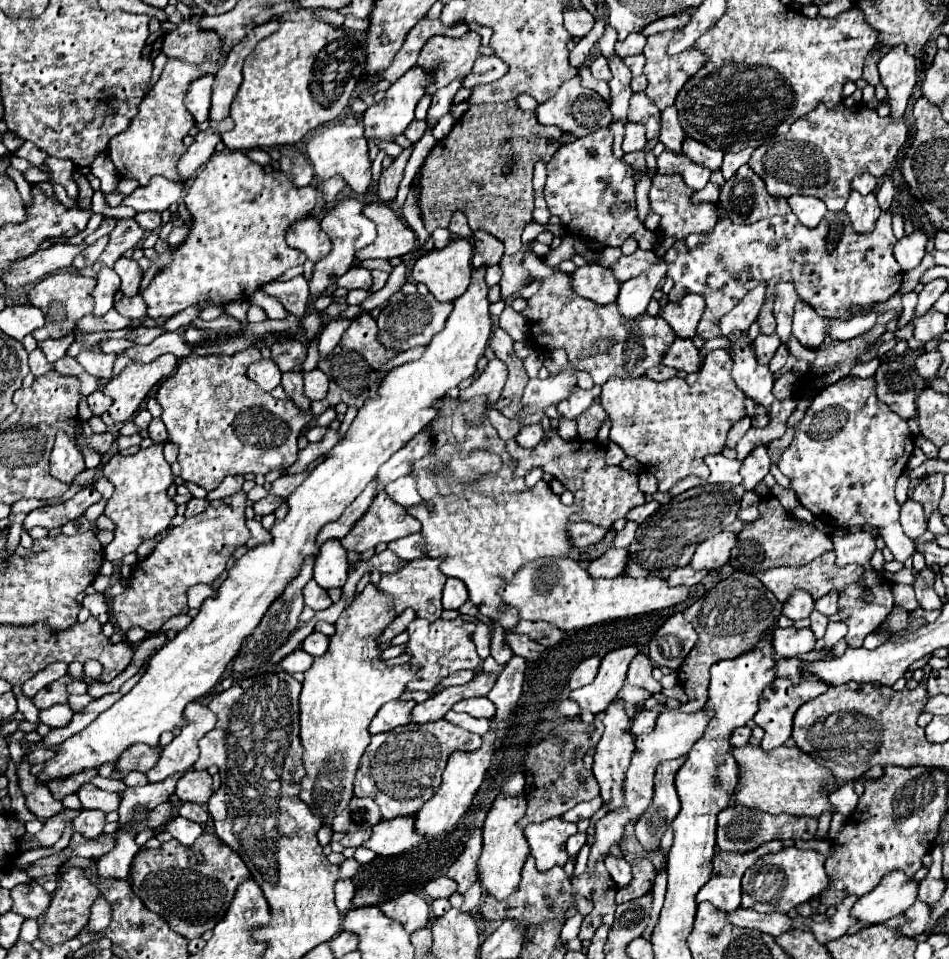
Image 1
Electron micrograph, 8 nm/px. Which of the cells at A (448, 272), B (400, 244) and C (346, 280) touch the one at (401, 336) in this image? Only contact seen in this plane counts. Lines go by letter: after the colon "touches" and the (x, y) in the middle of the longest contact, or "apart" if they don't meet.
A: touches (438, 300)
B: apart
C: apart

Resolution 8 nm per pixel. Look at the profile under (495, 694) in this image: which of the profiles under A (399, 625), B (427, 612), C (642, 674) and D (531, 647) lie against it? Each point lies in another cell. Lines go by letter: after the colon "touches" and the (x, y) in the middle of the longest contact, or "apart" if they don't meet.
A: apart
B: apart
C: apart
D: touches (521, 656)

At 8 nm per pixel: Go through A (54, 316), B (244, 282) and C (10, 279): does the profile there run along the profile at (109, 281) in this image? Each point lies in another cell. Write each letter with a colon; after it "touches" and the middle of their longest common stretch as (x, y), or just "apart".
A: touches (92, 297)
B: apart
C: apart

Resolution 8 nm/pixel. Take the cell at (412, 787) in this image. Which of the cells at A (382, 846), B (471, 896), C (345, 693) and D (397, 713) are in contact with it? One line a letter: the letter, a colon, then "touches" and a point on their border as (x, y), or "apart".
A: touches (398, 816)
B: apart
C: touches (358, 765)
D: touches (392, 729)

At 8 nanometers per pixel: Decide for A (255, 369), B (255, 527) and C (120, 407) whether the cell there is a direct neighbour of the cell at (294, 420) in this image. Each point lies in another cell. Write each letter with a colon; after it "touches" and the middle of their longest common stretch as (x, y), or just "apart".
A: touches (253, 380)
B: apart
C: touches (174, 371)

